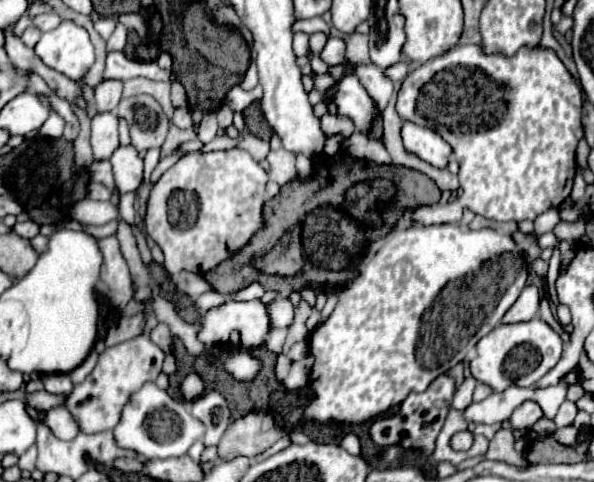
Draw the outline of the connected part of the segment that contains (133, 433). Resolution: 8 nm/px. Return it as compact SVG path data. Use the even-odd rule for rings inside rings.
M147 382L137 394L131 396L131 402L123 408L123 418L113 430L119 446L129 448L143 458L169 458L185 456L191 444L205 434L205 424L191 414L191 404L185 400L171 398L157 384Z

